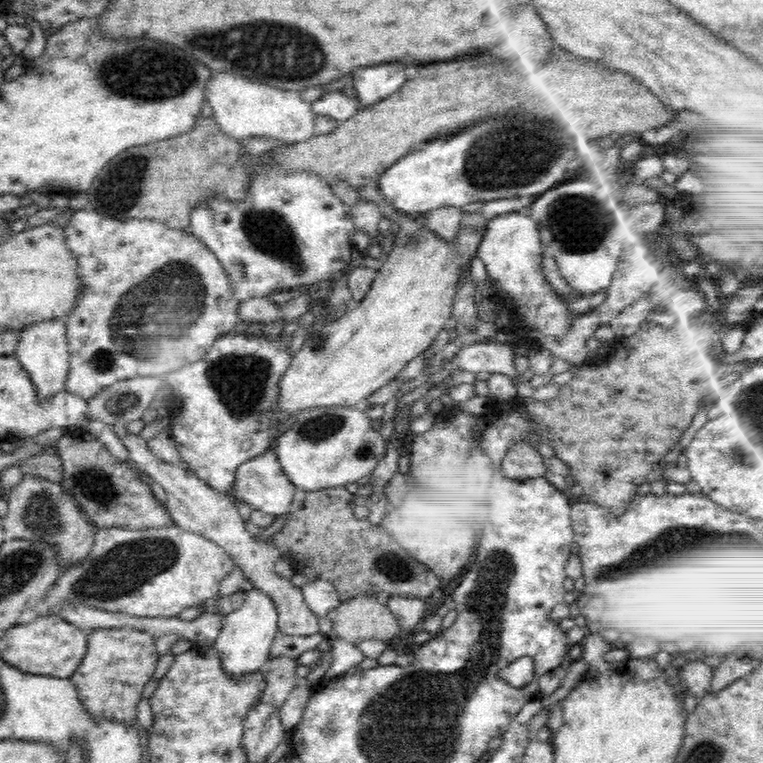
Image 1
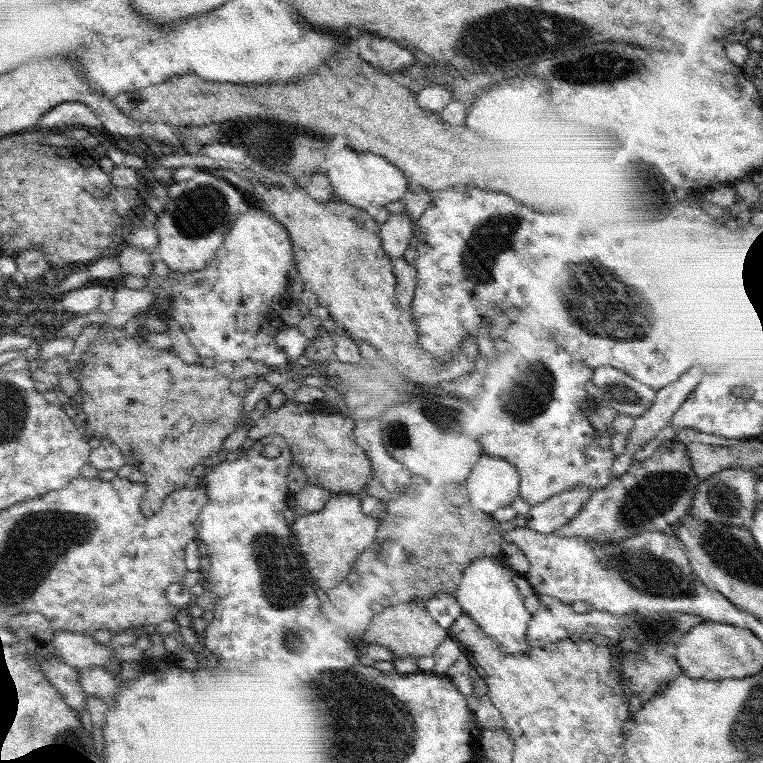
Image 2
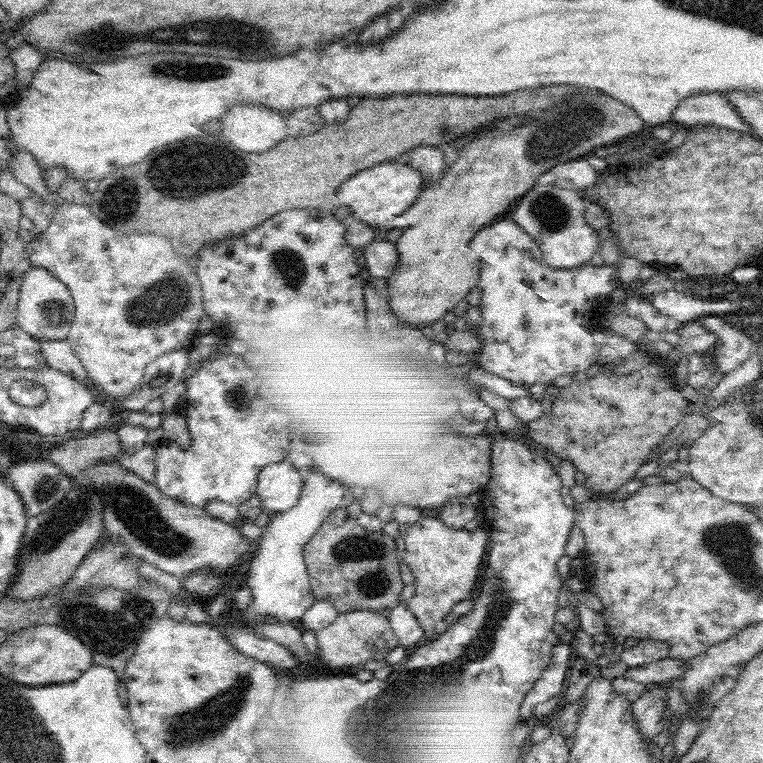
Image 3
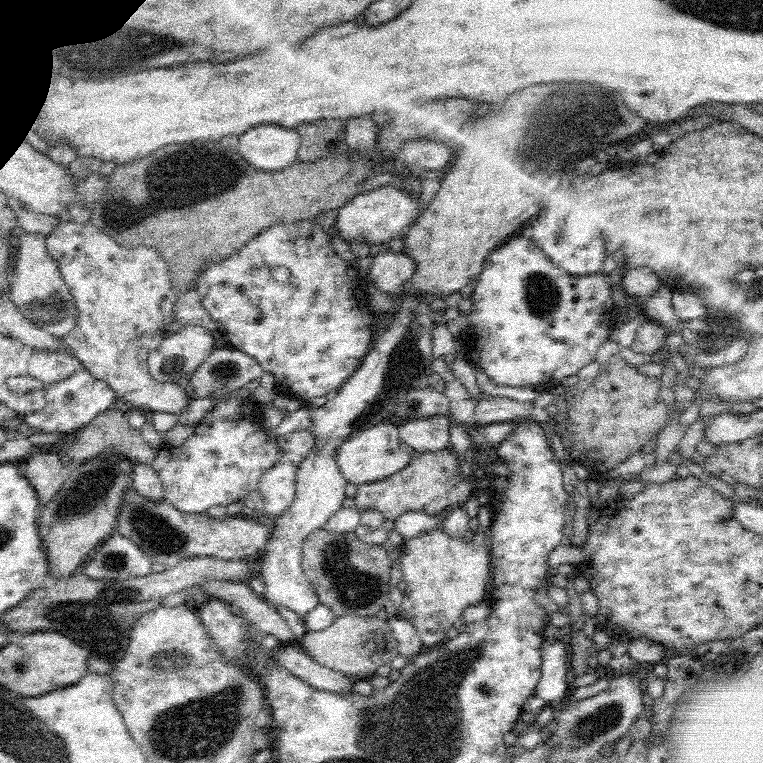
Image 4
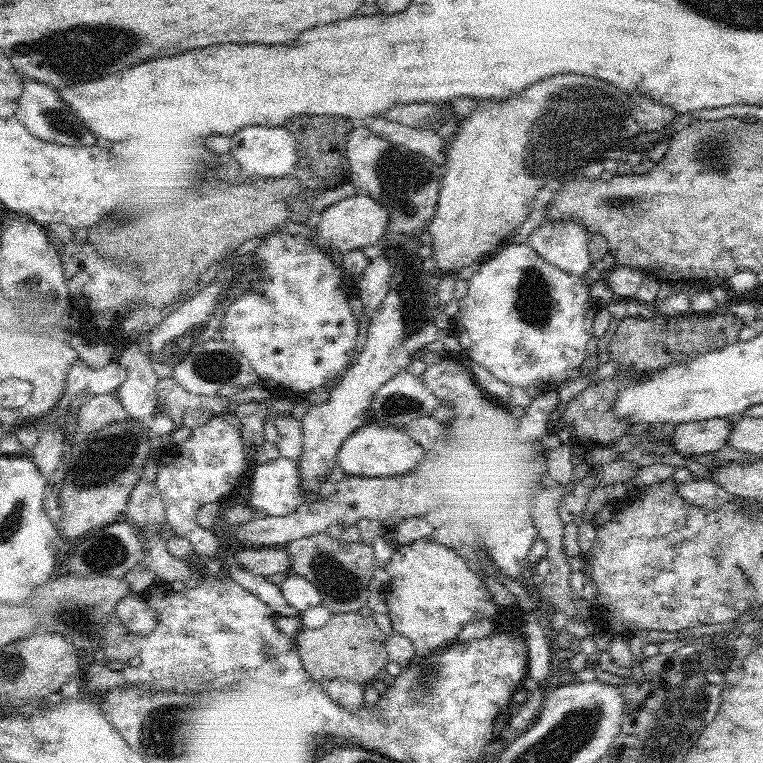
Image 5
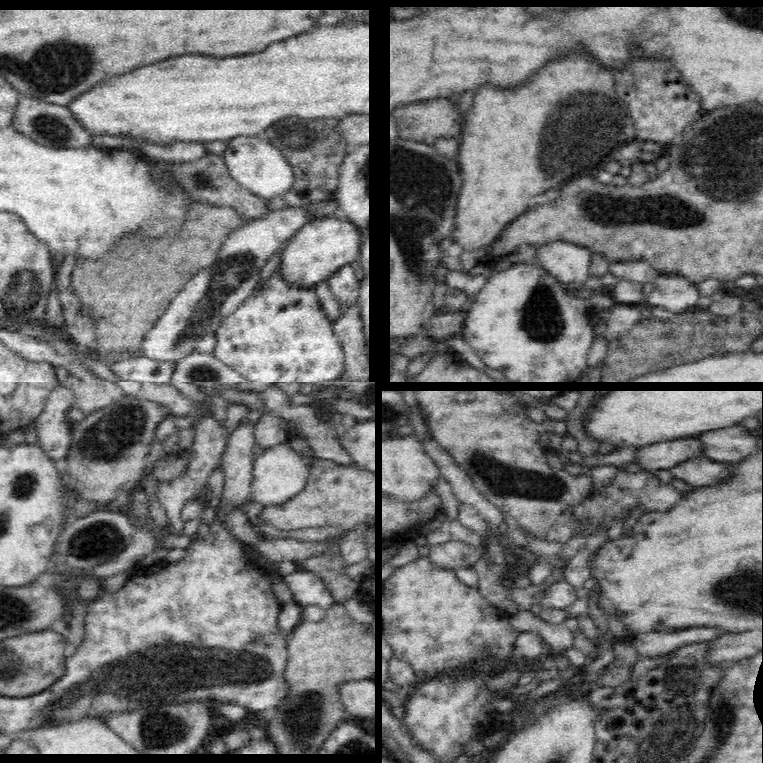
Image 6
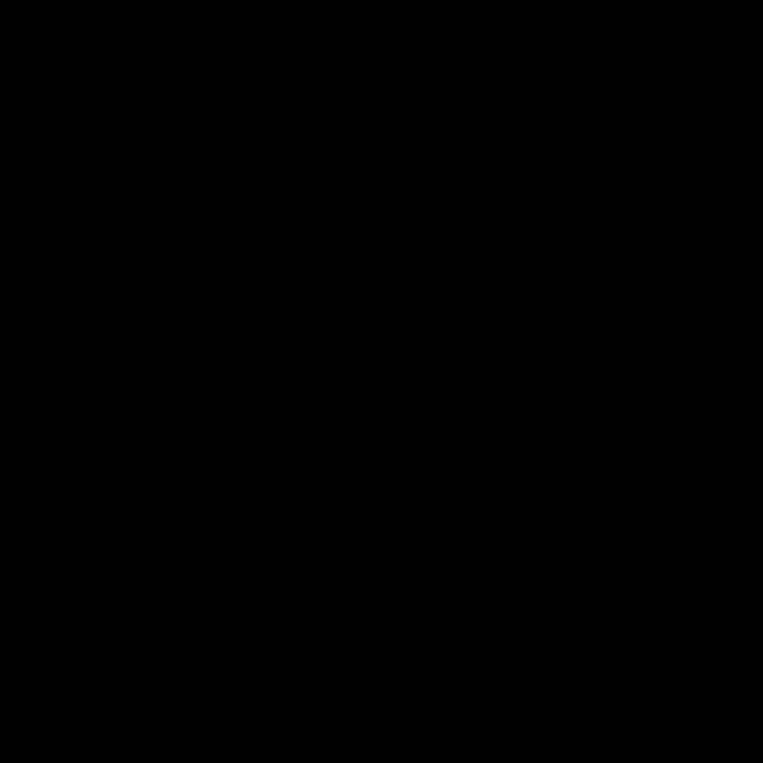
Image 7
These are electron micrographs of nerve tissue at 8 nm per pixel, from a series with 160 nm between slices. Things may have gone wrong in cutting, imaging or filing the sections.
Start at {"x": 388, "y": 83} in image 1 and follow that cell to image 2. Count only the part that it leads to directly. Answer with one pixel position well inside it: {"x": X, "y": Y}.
{"x": 385, "y": 55}

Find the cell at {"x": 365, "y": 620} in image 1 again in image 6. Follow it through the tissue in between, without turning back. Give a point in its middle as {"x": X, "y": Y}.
{"x": 322, "y": 656}

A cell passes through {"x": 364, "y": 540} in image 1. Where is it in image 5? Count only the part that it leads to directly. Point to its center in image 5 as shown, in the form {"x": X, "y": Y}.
{"x": 343, "y": 573}

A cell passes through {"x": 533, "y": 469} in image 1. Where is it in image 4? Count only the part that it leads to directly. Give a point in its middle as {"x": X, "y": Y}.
{"x": 431, "y": 485}

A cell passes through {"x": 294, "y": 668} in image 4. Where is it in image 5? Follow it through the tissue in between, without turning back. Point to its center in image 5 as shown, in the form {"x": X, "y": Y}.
{"x": 350, "y": 696}

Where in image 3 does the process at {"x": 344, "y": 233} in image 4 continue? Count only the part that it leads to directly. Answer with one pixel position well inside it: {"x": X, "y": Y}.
{"x": 380, "y": 194}

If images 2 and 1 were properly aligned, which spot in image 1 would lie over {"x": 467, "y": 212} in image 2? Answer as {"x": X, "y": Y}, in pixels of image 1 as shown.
{"x": 303, "y": 224}

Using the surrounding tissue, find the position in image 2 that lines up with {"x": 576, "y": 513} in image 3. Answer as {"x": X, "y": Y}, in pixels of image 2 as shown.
{"x": 198, "y": 502}

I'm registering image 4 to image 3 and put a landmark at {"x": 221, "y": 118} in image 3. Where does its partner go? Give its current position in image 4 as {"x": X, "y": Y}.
{"x": 236, "y": 128}

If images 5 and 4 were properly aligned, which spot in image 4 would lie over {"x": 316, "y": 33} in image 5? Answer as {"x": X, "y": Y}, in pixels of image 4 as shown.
{"x": 309, "y": 29}

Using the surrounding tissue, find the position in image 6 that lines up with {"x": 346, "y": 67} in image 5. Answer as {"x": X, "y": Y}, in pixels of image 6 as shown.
{"x": 333, "y": 76}

